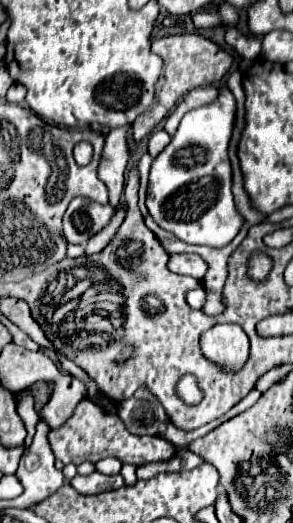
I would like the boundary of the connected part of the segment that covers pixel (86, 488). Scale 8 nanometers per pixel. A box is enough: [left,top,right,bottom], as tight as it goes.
[72,472,124,494]

